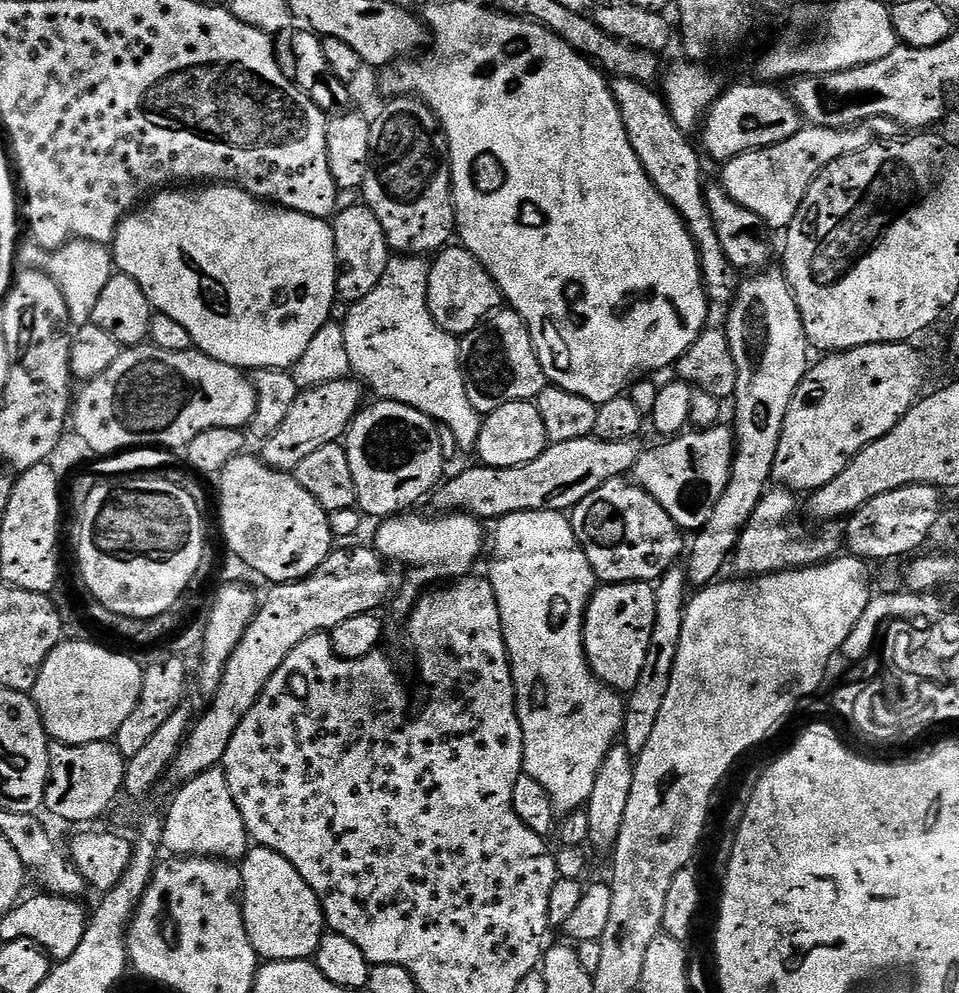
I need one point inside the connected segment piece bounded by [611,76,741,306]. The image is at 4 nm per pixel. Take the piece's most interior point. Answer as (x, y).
(670, 160)

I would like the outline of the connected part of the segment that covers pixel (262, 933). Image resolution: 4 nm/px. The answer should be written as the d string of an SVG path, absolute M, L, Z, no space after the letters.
M253 847L242 861L242 907L244 925L257 957L265 961L306 960L315 957L320 940L326 934L324 910L314 890L298 874L298 870L282 854L269 848Z

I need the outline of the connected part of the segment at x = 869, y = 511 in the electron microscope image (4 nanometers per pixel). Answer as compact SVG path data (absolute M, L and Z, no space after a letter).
M911 484L866 502L847 521L847 551L865 562L896 562L899 556L919 553L940 520L940 496L941 489L934 484Z

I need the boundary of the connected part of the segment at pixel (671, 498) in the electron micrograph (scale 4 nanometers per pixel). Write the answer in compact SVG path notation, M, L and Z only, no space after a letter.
M724 427L688 430L665 439L657 448L641 451L632 468L635 483L645 488L685 533L695 534L710 522L710 514L730 482L736 437L731 427Z

